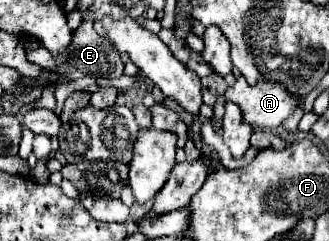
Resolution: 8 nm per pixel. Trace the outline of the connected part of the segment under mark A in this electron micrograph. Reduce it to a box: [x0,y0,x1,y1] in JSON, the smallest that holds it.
[225,77,297,129]

